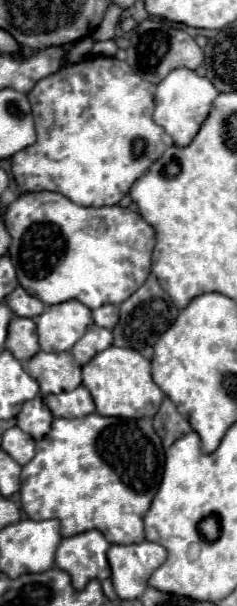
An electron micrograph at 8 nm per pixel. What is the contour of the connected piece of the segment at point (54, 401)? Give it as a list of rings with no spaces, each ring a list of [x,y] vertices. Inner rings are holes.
[[[79,385],[75,391],[65,391],[59,395],[47,395],[45,403],[49,405],[55,417],[85,417],[95,411],[95,403],[91,393]]]

